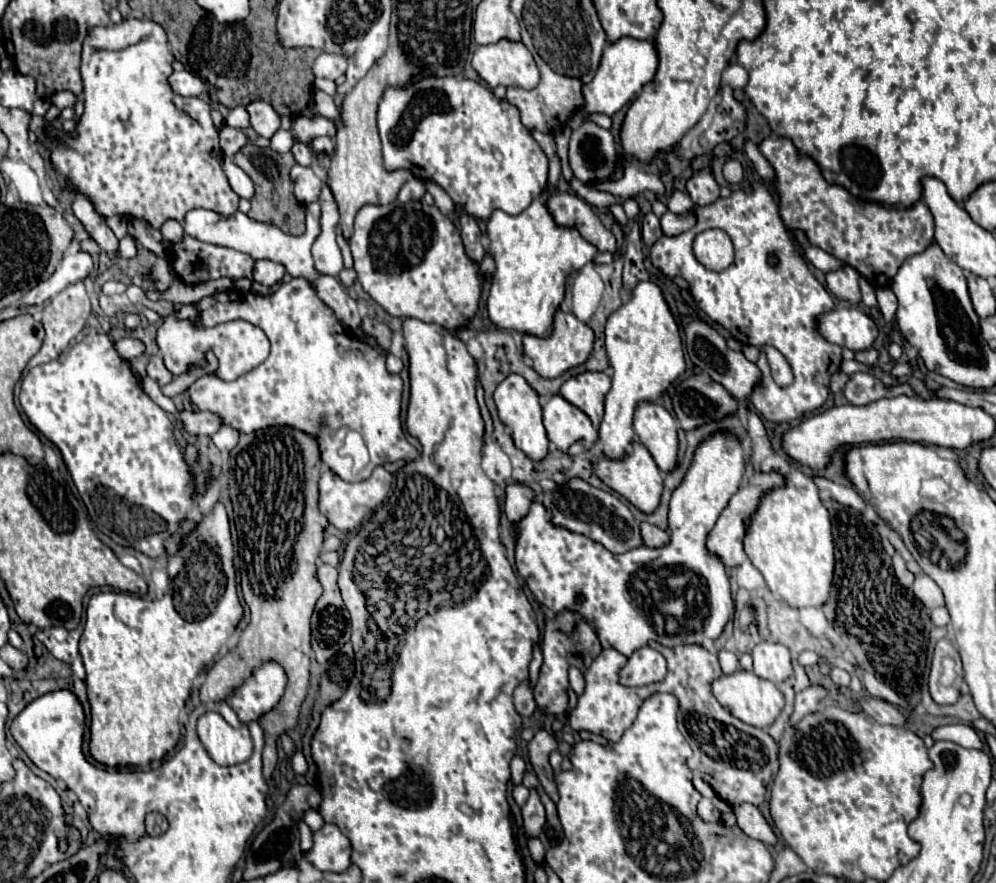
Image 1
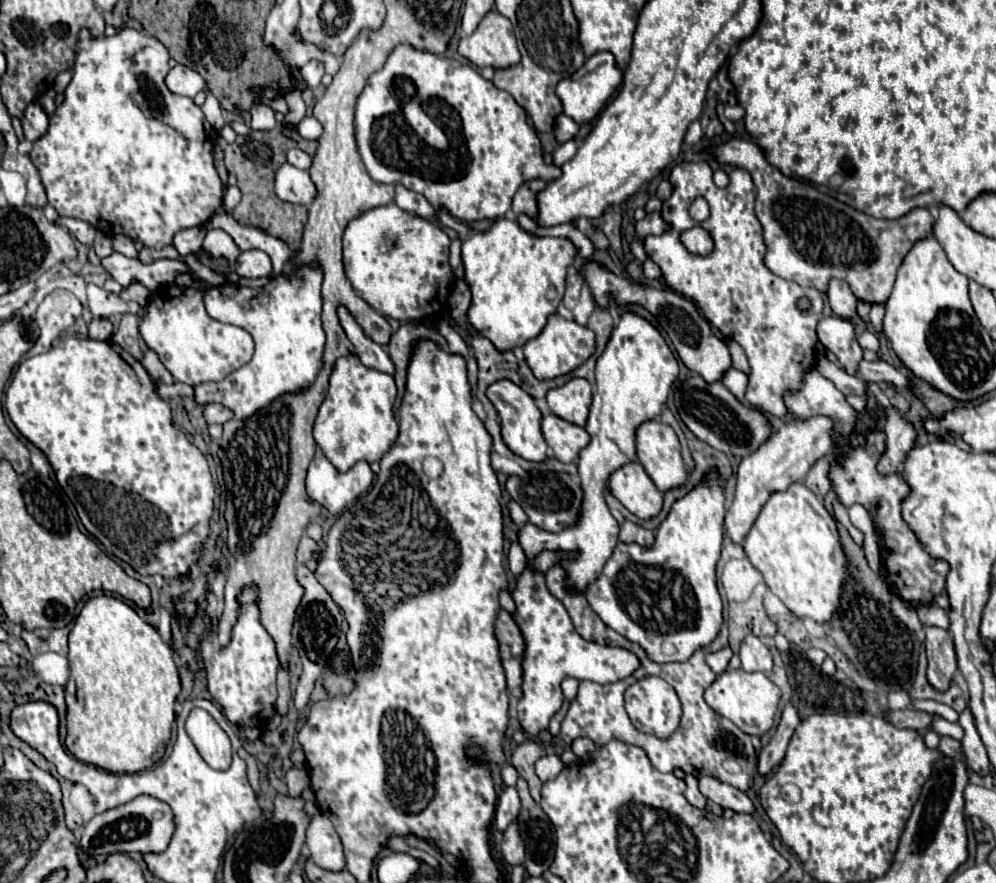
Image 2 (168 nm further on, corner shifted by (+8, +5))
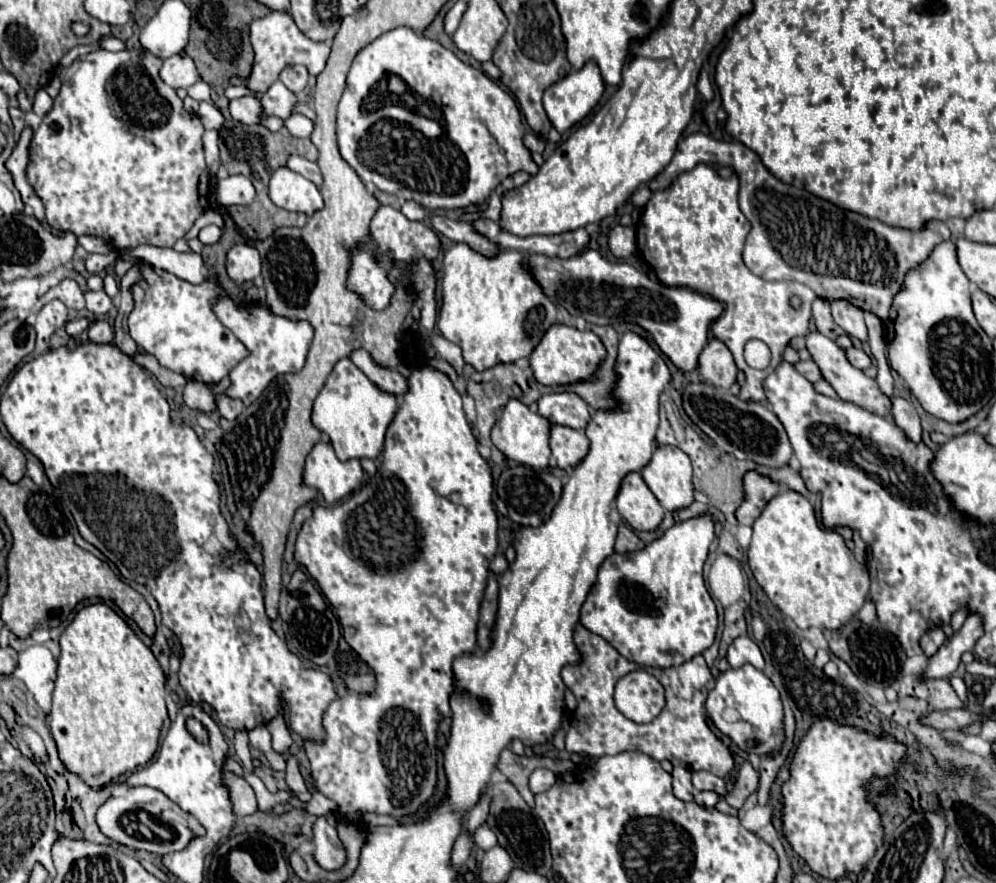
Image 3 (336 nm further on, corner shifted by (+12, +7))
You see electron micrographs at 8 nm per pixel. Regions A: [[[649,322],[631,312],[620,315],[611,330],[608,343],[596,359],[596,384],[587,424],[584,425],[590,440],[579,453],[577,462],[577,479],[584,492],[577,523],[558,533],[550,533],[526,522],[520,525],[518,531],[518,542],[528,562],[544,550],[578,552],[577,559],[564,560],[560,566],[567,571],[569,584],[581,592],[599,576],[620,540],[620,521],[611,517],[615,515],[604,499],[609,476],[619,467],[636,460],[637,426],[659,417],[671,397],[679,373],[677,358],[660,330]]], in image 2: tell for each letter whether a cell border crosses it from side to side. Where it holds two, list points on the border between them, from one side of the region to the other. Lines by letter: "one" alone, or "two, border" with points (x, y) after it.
A: one

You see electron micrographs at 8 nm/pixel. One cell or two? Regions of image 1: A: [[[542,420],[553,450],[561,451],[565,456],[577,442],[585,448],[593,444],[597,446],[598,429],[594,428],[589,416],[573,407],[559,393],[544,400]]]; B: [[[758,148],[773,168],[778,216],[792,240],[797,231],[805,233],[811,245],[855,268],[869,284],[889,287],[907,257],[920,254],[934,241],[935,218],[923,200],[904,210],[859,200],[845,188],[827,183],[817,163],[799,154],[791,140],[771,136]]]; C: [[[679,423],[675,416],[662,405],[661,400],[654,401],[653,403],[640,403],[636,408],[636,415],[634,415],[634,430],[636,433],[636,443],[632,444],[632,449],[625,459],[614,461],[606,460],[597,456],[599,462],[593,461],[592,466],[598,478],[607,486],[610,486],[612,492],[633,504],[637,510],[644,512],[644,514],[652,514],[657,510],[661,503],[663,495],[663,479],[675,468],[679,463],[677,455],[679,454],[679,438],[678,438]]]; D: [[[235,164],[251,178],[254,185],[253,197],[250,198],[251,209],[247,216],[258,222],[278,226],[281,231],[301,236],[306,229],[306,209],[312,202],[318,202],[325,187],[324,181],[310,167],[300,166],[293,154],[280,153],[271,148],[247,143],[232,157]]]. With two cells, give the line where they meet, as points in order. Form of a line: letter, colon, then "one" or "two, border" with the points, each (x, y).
A: one
B: one
C: two, border (637, 441), (648, 451), (658, 469), (664, 474)
D: two, border (295, 162), (289, 170), (293, 195), (300, 203), (306, 206)

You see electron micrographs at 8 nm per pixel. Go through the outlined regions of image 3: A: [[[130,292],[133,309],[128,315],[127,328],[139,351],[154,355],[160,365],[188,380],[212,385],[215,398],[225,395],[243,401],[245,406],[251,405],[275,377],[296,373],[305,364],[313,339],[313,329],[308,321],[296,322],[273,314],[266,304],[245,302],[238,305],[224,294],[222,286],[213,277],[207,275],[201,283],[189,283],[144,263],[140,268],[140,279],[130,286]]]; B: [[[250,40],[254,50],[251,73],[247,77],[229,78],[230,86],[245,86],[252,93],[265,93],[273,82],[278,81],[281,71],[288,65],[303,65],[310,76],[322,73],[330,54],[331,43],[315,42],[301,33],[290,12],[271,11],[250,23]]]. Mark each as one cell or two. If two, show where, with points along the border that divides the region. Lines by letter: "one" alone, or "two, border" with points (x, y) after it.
A: two, border (223, 294), (214, 303), (213, 312), (249, 353), (220, 381), (212, 386)
B: one

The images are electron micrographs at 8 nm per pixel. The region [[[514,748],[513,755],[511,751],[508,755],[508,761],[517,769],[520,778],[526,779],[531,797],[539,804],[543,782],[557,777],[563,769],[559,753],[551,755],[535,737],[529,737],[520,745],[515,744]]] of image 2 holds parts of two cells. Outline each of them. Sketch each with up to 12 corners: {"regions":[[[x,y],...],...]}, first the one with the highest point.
{"regions":[[[535,737],[515,744],[508,761],[539,804],[543,782],[536,762],[548,749]],[[548,752],[537,760],[541,782],[559,775],[564,766],[559,753]]]}

